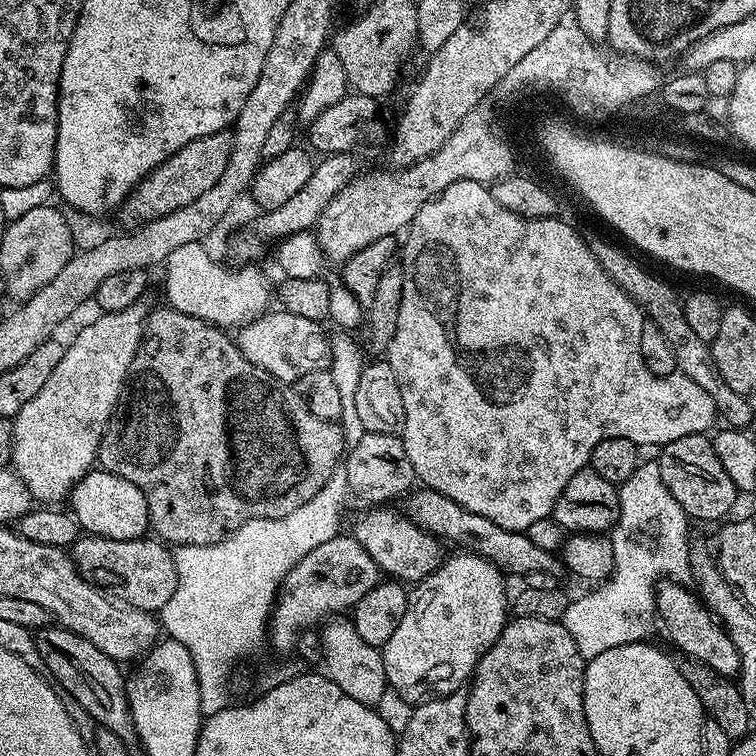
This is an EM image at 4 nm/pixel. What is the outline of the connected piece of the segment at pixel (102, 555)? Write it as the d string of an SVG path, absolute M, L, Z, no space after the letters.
M80 534L72 543L70 555L85 580L111 594L121 605L156 614L166 606L166 602L170 602L178 574L172 557L173 549L159 539L148 539L115 540L105 536Z

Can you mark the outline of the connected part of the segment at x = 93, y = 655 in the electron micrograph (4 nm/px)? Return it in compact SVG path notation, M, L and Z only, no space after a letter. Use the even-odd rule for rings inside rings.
M59 626L42 628L35 633L35 637L38 652L41 654L42 660L46 662L47 675L55 682L55 685L65 695L74 698L90 714L92 720L99 727L113 730L114 734L118 735L118 738L125 745L129 748L135 747L138 742L136 727L133 724L133 718L129 710L127 681L125 676L122 676L121 665L117 661L112 660L108 655L102 653L102 650L98 650L88 639L84 639L66 628Z

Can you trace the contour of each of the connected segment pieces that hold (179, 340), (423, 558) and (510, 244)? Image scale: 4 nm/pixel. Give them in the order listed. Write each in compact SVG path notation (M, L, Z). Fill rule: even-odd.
M163 306L149 311L144 322L144 337L140 339L138 350L132 359L132 370L126 381L126 395L122 400L122 407L108 423L104 437L100 443L98 464L103 471L113 472L126 482L134 482L138 490L146 498L148 507L148 522L151 531L161 541L172 546L181 544L216 544L230 532L242 527L247 520L261 520L262 518L282 518L286 514L294 514L298 506L306 506L322 486L330 478L335 468L342 462L346 449L343 440L343 430L339 423L323 420L311 412L305 397L288 386L277 386L266 370L254 366L250 358L242 354L236 347L235 339L225 329L216 327L202 318L194 318L185 312L171 306Z
M364 512L357 518L356 525L350 528L350 535L362 546L362 550L366 550L366 554L370 554L370 558L374 558L381 573L412 586L426 579L446 556L437 537L431 536L402 514L395 516L392 512L384 512L381 516L371 516Z
M473 180L454 182L435 200L426 202L413 218L402 240L402 310L398 310L398 330L386 353L389 366L398 378L402 390L404 427L402 439L410 466L414 466L416 480L425 488L446 494L466 510L490 518L498 526L515 532L532 530L539 520L548 520L558 498L566 490L570 478L589 467L592 451L598 442L615 436L630 438L637 446L656 444L663 446L678 438L707 433L708 427L718 420L716 403L698 382L671 372L668 376L655 376L642 358L642 326L646 319L639 304L625 294L594 258L588 249L588 240L580 237L561 218L531 220L522 218L506 206L494 202L491 191Z

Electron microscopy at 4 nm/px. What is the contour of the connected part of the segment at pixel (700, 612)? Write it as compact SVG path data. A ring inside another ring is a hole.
M668 578L655 589L654 612L659 623L660 620L664 623L665 630L672 635L673 642L685 652L683 655L687 659L710 666L710 670L723 676L735 677L740 671L740 659L728 631L702 603L700 596L691 587L684 587L688 586Z

